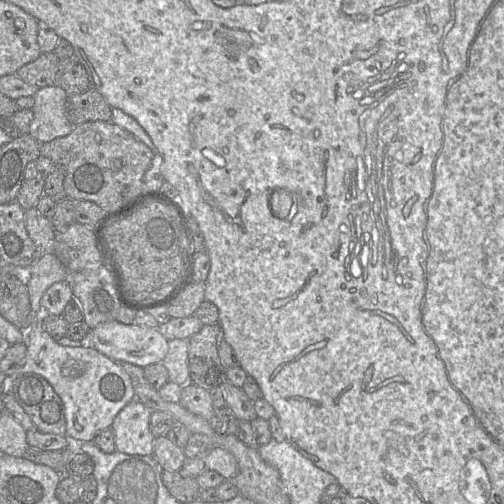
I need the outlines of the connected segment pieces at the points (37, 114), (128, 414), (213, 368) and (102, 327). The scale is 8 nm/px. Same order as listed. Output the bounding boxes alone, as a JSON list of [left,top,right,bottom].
[[28,85,75,143],[111,399,157,455],[188,324,227,391],[86,320,168,368]]

